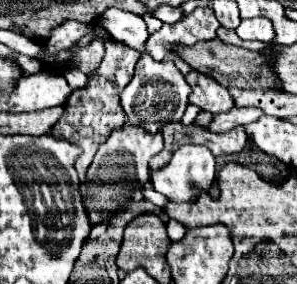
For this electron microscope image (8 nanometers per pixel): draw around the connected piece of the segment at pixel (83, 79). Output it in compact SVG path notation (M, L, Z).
M67 69L64 77L73 90L82 89L87 85L88 77L77 69Z

